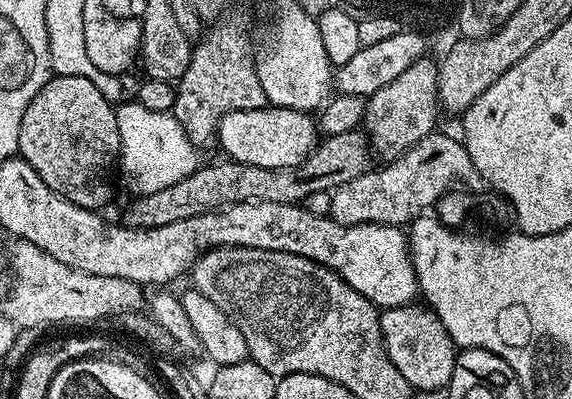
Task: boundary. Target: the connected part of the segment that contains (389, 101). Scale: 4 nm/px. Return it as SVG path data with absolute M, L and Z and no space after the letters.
M423 57L408 65L392 85L384 85L384 89L367 98L363 126L373 152L386 161L398 158L435 130L438 111L438 69L435 60Z

